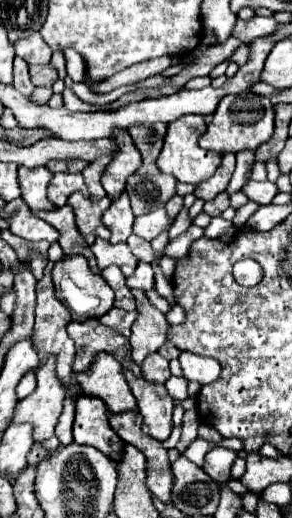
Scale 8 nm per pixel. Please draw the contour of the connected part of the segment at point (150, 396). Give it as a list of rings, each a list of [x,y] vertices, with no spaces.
[[[125,369],[127,383],[137,399],[139,413],[143,415],[143,431],[157,441],[167,441],[173,431],[173,399],[165,393],[163,385],[153,385],[143,377],[135,377]]]

